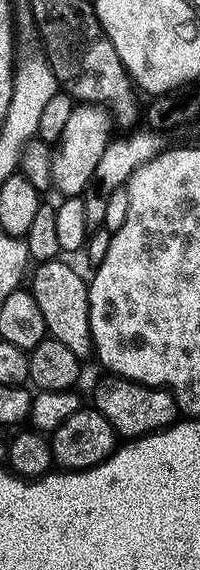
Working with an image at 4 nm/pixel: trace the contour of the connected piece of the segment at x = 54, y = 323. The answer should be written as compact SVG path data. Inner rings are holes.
M62 259L53 261L44 261L37 266L38 270L33 273L28 281L28 288L34 294L36 304L40 307L40 312L44 314L44 323L46 324L46 332L49 336L55 337L60 343L64 343L64 347L68 347L80 359L89 358L92 353L90 344L90 324L88 323L88 307L90 306L90 298L88 296L88 281L84 276L81 277L76 270L70 265L65 265Z

